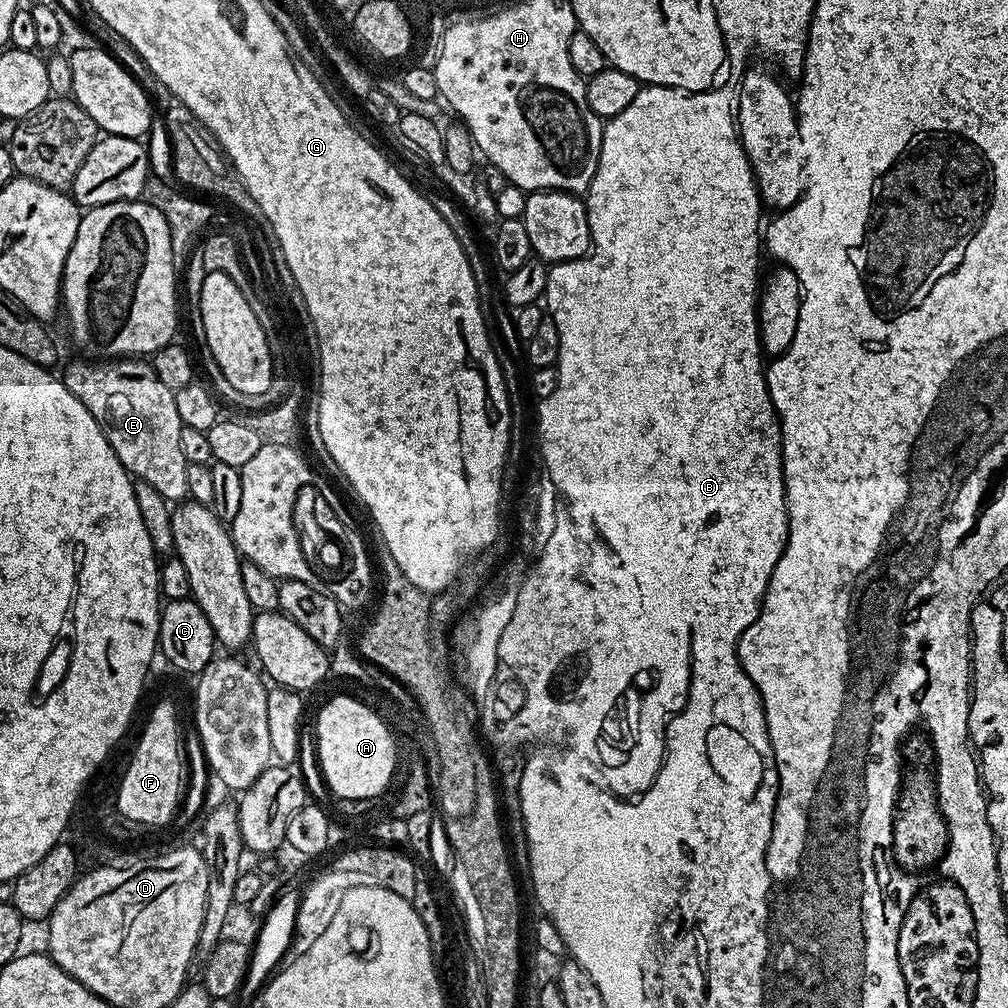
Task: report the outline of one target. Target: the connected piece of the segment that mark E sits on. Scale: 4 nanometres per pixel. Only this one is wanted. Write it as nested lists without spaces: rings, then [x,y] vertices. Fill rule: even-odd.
[[[76,358],[73,364],[68,364],[62,371],[62,379],[66,390],[90,410],[94,422],[106,434],[114,454],[122,462],[122,466],[128,471],[128,475],[154,486],[154,490],[169,502],[180,502],[188,496],[186,486],[186,469],[189,464],[186,458],[182,458],[182,445],[178,442],[182,438],[184,423],[178,418],[178,406],[176,394],[173,389],[158,378],[158,374],[152,369],[151,363],[144,358],[100,358],[95,362],[89,362],[84,358]]]

